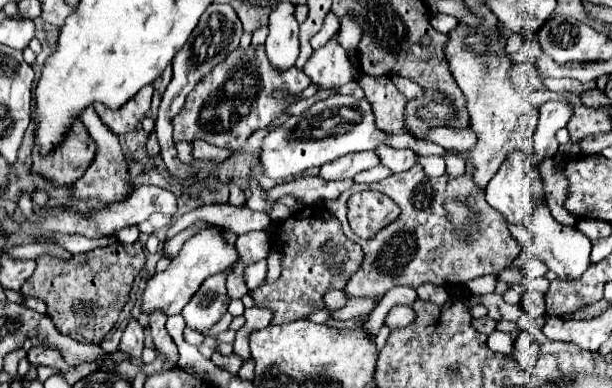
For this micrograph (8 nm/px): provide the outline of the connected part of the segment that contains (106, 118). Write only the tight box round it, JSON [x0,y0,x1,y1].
[95,85,153,135]

